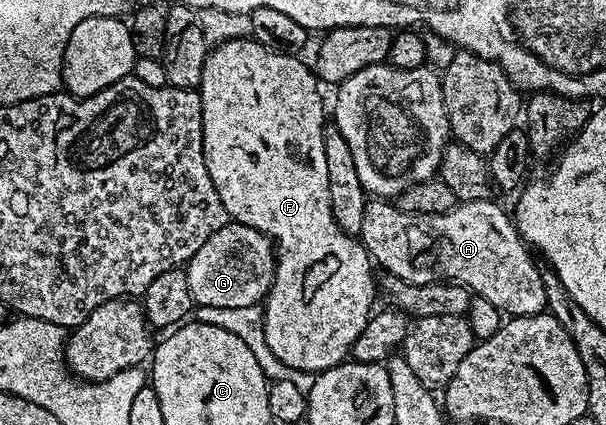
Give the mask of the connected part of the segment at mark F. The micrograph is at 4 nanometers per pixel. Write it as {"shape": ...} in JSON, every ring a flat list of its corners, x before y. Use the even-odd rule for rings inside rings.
{"shape":[[255,39,228,40,215,46,209,52,206,63,202,67,202,79,198,86,200,94,200,102,202,103,202,123,204,124,204,158,206,159,206,167,210,171,210,179,214,183,214,187,221,197,224,189,228,189,228,173,224,173,224,165,228,165,228,157,224,157,224,129,228,129,228,125,224,125,224,121,228,121,228,117,248,117,248,125,232,125,232,129,248,129,248,145,240,145,240,149,248,149,248,169,240,169,240,213,235,213,231,220,240,222,246,227,257,229,272,239,275,248,278,250,278,265,288,277,276,275,272,285,263,302,262,308,264,312,264,326,266,343,269,344,270,351,274,353,287,367,296,368,302,372,312,372,321,374,325,369,332,369,341,364,351,354,354,339,358,339,358,335,362,335,362,331,366,327,368,318,374,312,372,304,376,301,376,293,378,297,378,281,374,276,372,278,372,269,374,270,374,262,369,256,367,250,360,243,354,244,353,238,347,233,342,232,338,227,338,223,332,214,330,207,330,183,326,183,326,149,324,147,324,135,326,132,326,124,324,125,324,101,320,98,320,89,316,86,316,77,299,61,299,56,293,55,288,51,277,51,275,49,267,49],[352,253,352,277,328,277,335,267,336,261,344,261],[300,269,304,273,308,273,312,269,312,273,316,277,296,277,300,273]]}

